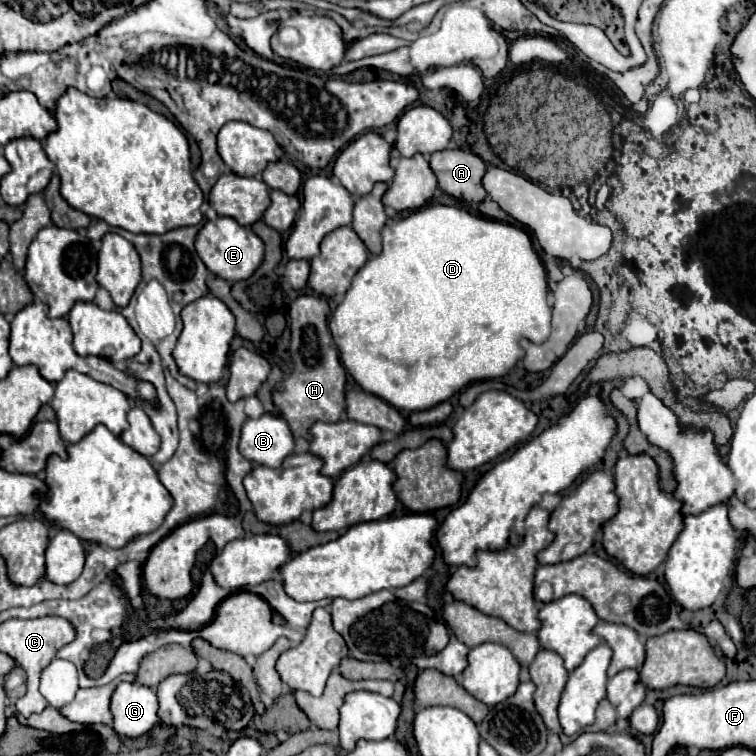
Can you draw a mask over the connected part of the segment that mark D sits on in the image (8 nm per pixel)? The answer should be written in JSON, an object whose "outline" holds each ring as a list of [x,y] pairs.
{"outline":[[[428,205],[406,219],[400,219],[398,223],[386,225],[382,229],[382,243],[384,249],[380,255],[370,259],[352,279],[352,287],[346,291],[344,301],[336,307],[330,319],[330,331],[334,337],[334,343],[338,345],[340,351],[340,361],[346,365],[348,373],[360,383],[360,387],[396,409],[406,409],[406,411],[424,411],[430,409],[442,401],[448,401],[452,395],[468,387],[472,381],[482,381],[482,379],[496,379],[504,377],[518,359],[524,357],[524,349],[520,347],[520,339],[530,339],[532,343],[544,343],[550,335],[550,307],[548,307],[548,283],[546,283],[546,269],[532,249],[532,241],[528,233],[524,233],[518,227],[476,217],[470,215],[468,211],[462,211],[458,207],[450,205]]]}

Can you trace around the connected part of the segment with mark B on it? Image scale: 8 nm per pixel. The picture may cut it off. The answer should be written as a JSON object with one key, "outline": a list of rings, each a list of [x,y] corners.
{"outline":[[[264,413],[258,419],[248,419],[242,425],[240,453],[252,463],[280,467],[294,453],[294,437],[284,417]]]}

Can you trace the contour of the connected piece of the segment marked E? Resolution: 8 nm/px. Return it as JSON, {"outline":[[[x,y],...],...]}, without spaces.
{"outline":[[[218,217],[216,221],[206,221],[196,237],[196,251],[204,265],[218,277],[226,281],[248,279],[264,259],[262,239],[248,227],[238,225],[232,217]]]}

